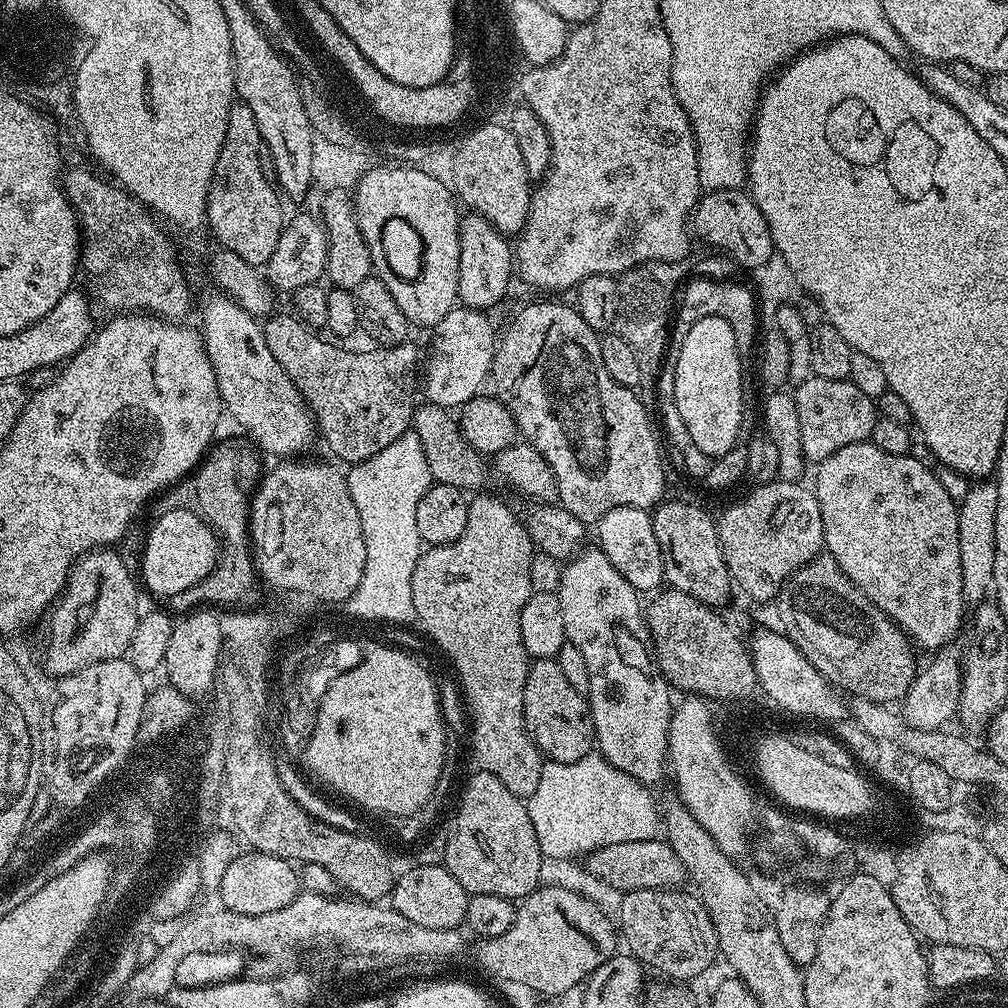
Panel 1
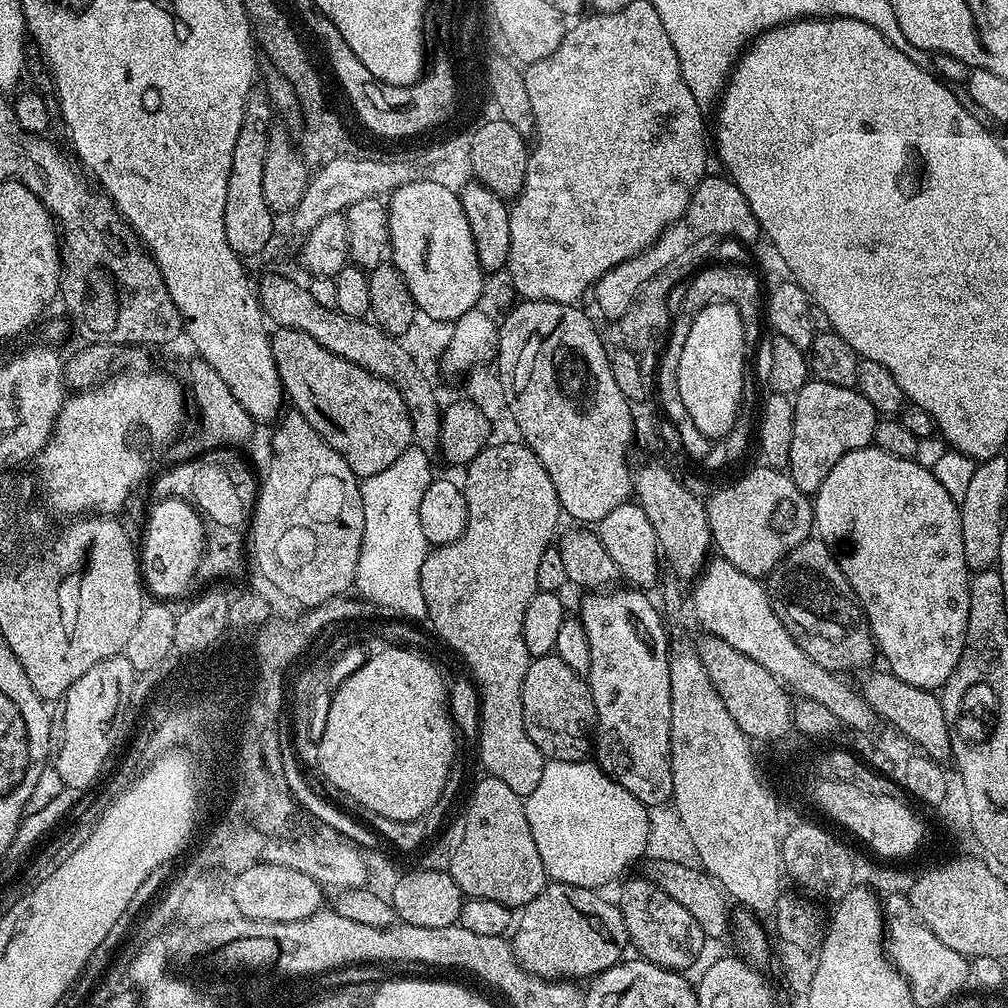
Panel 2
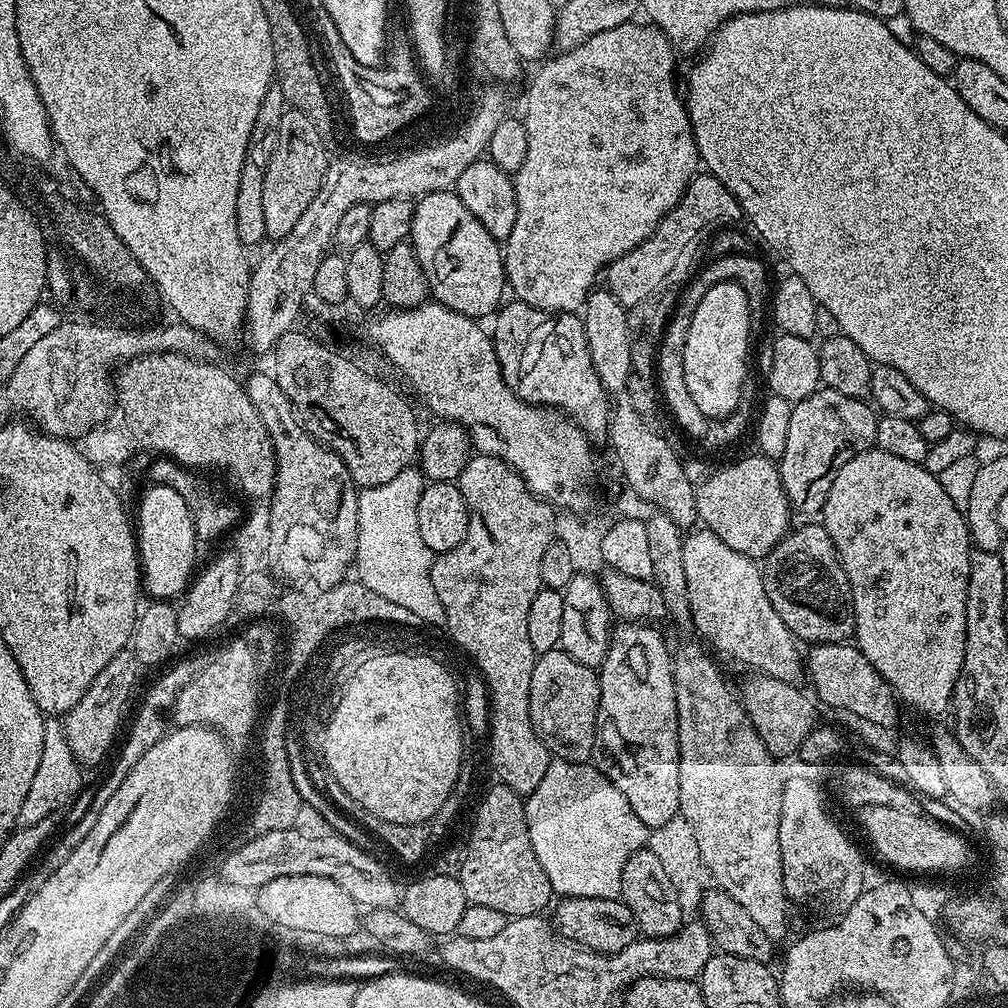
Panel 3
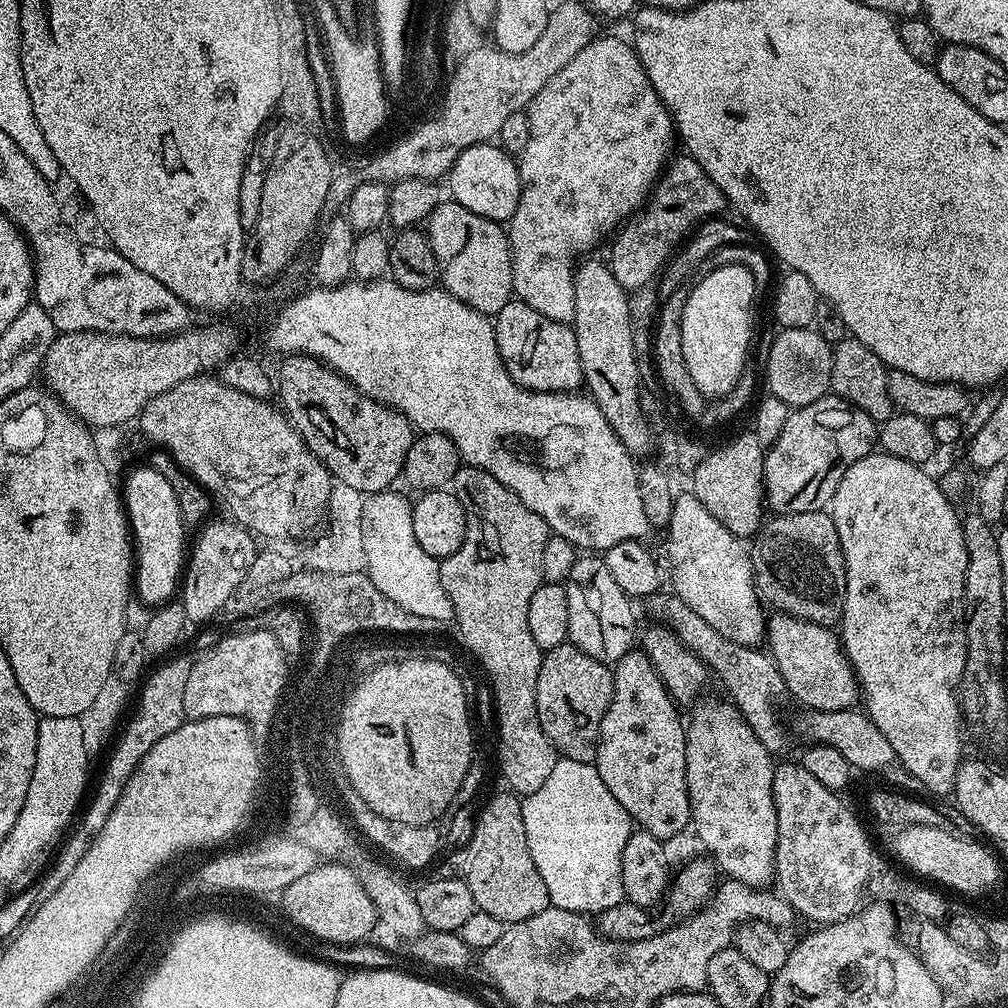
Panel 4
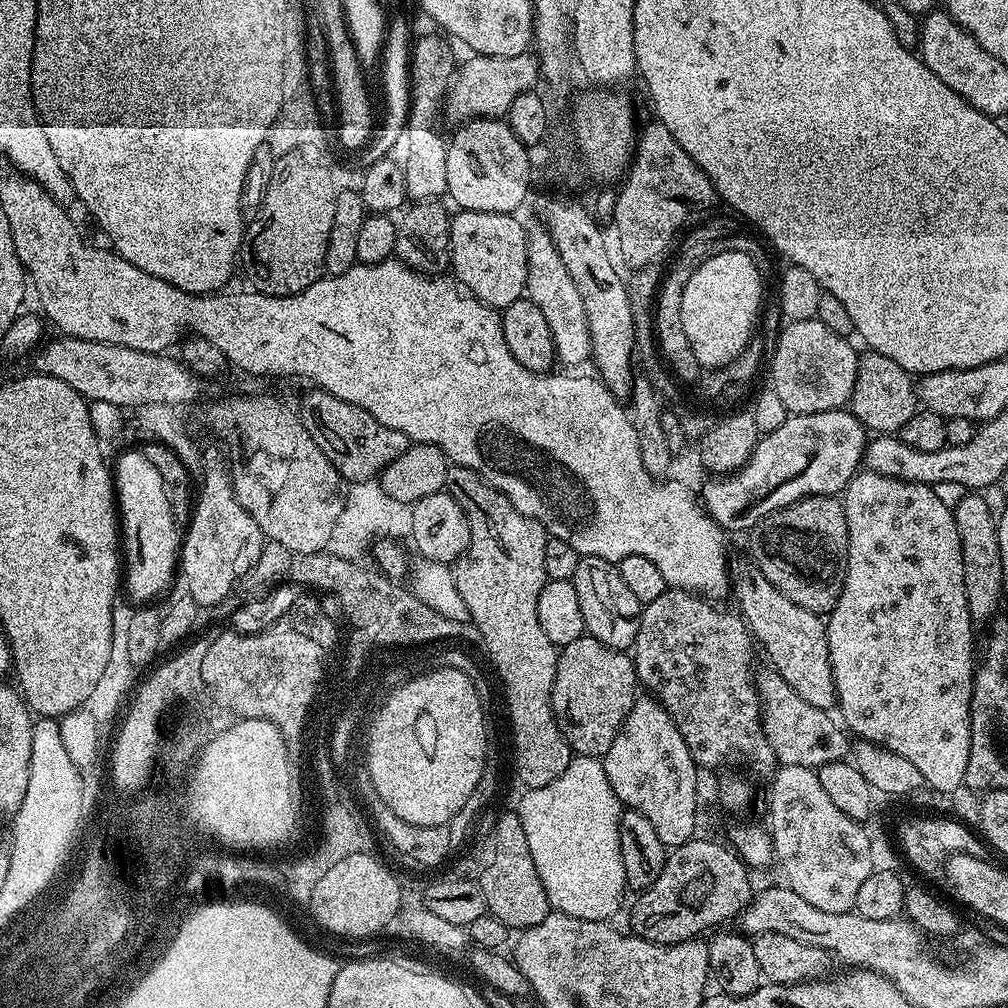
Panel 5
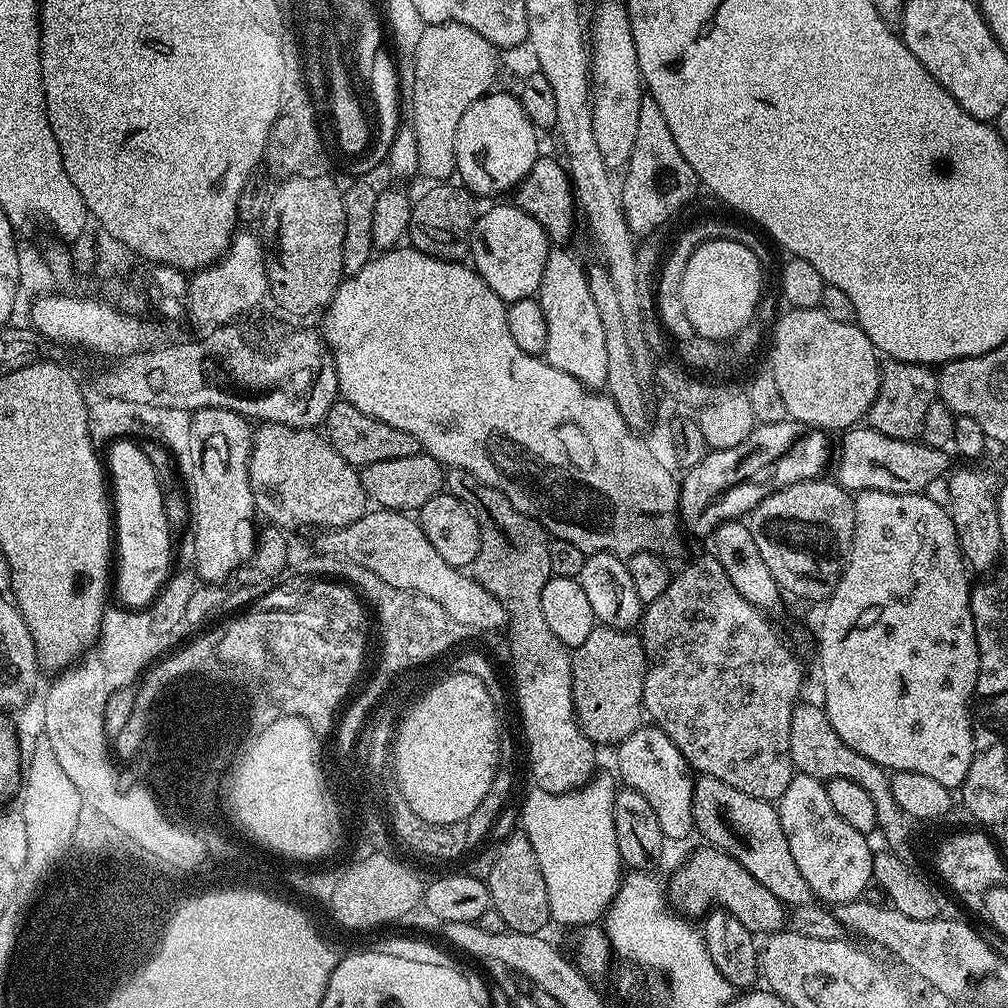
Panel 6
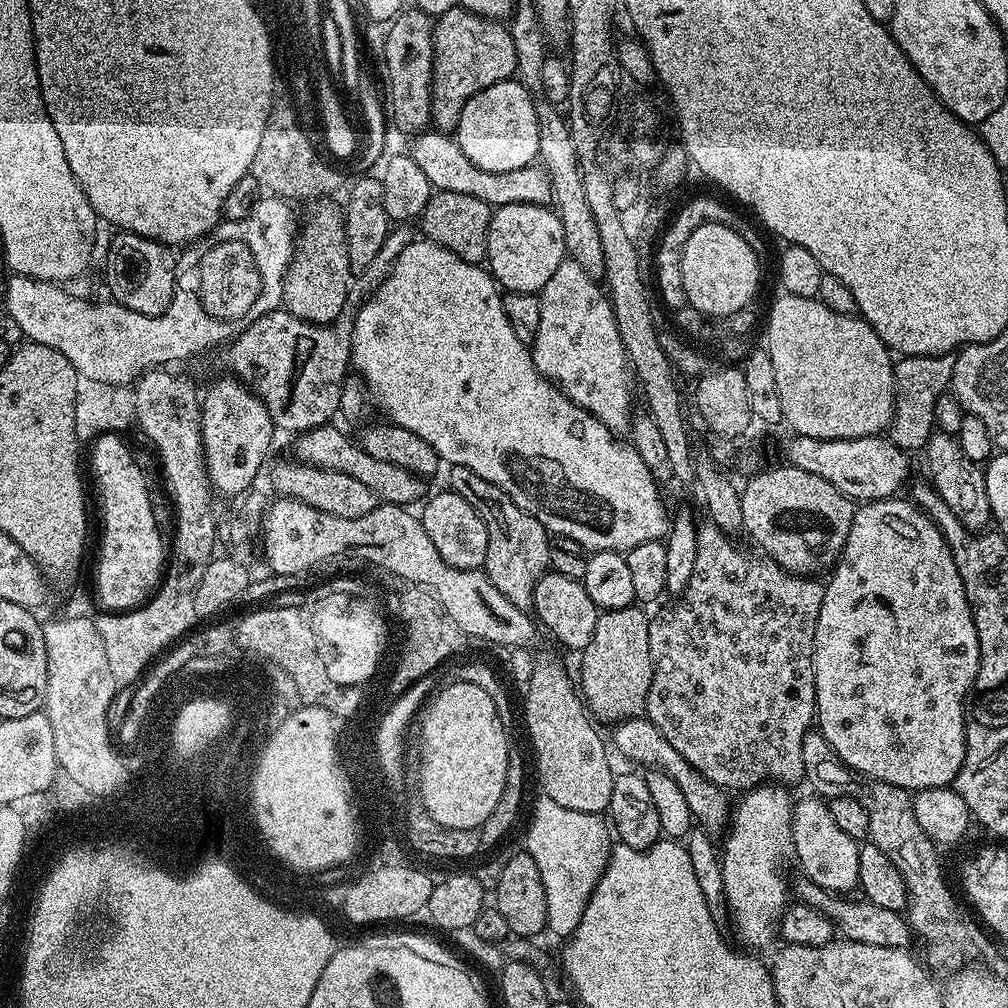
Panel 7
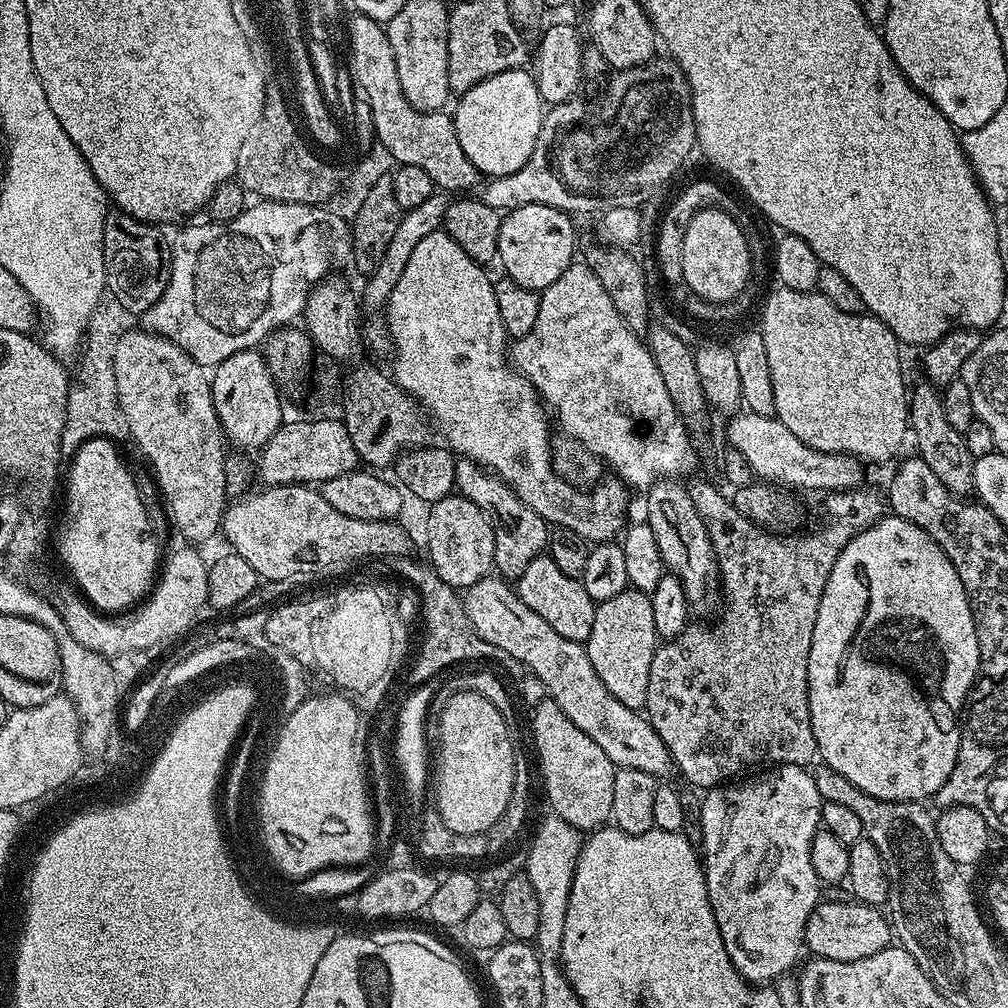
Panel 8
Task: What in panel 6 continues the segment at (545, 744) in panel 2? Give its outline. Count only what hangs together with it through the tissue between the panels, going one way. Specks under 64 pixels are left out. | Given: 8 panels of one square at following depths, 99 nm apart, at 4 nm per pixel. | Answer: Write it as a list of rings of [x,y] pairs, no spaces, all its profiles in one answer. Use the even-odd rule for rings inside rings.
[[[597,626],[571,657],[572,710],[576,723],[593,745],[619,746],[642,726],[646,716],[644,675],[648,672],[648,659],[644,657],[639,635],[632,630]]]

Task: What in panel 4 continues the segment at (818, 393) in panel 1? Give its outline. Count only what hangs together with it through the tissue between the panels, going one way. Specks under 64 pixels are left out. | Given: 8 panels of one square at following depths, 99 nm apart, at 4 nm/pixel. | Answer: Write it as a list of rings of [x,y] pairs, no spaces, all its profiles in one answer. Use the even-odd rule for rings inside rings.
[[[829,394],[818,398],[818,402],[791,409],[786,426],[782,426],[782,434],[778,434],[776,441],[764,454],[764,498],[767,507],[776,514],[802,514],[827,509],[832,503],[834,490],[838,490],[838,482],[842,482],[842,474],[846,474],[846,470],[850,470],[858,458],[873,451],[877,444],[877,421],[871,420],[841,396]]]

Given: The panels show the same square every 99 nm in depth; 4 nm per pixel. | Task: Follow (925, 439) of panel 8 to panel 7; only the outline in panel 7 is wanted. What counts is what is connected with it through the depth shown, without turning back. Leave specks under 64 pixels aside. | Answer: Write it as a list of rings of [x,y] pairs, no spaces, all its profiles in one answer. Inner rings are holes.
[[[939,430],[933,431],[932,437],[926,445],[928,452],[928,472],[930,483],[936,489],[936,493],[954,510],[958,522],[966,526],[971,532],[985,531],[993,523],[990,510],[990,498],[986,494],[986,478],[984,468],[981,465],[970,462],[966,454],[962,454],[960,443],[955,436],[948,436]]]

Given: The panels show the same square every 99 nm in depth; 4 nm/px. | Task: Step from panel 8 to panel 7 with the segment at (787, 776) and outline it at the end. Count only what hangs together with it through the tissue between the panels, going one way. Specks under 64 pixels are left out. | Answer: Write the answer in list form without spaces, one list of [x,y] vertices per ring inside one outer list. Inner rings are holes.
[[[767,783],[762,784],[758,788],[747,789],[743,793],[744,796],[740,801],[735,801],[734,807],[730,812],[730,823],[726,828],[726,835],[723,837],[724,840],[724,850],[722,846],[722,855],[719,857],[722,882],[724,883],[725,892],[725,902],[728,904],[728,916],[730,917],[730,923],[736,927],[736,936],[745,944],[748,948],[764,948],[772,939],[776,940],[778,936],[778,925],[781,920],[781,916],[785,912],[786,905],[790,900],[790,880],[784,877],[784,864],[793,863],[794,853],[793,853],[793,842],[792,842],[792,817],[793,817],[793,807],[794,807],[794,797],[792,798],[791,792],[787,787],[781,786],[779,784]]]

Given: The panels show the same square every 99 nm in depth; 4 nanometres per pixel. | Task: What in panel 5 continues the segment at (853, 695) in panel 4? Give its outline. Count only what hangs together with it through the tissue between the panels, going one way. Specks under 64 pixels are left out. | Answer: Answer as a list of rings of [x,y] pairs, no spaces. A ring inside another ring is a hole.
[[[733,555],[728,562],[731,591],[736,592],[739,615],[743,616],[757,645],[764,647],[771,667],[798,694],[798,698],[825,710],[836,704],[834,674],[828,653],[828,625],[819,612],[811,612],[786,598],[747,555]]]

